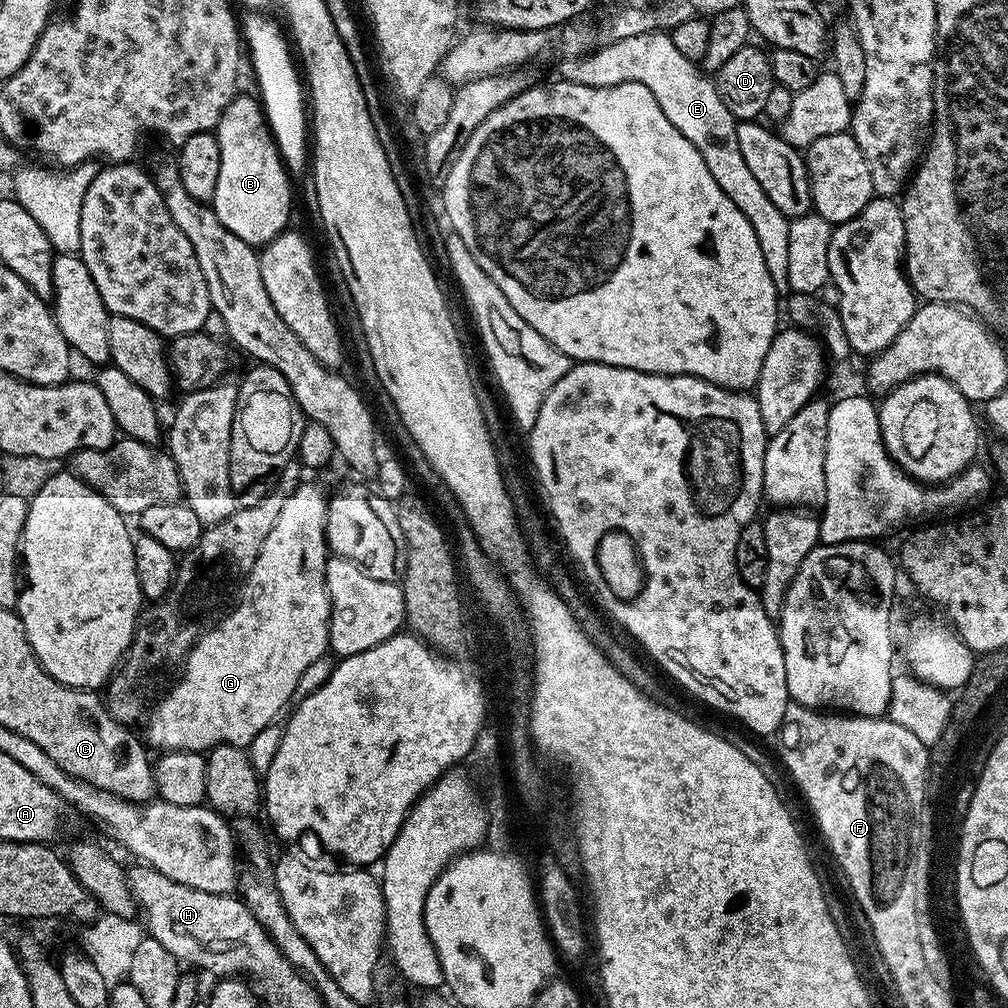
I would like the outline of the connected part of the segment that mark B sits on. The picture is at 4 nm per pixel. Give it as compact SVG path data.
M238 94L233 98L215 126L222 167L218 169L218 190L214 190L211 207L231 234L253 246L263 246L289 227L294 184L268 127L261 101L252 96Z

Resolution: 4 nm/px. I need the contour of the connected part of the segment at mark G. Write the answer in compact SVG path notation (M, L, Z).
M308 482L301 483L294 494L286 498L286 506L282 506L282 514L278 514L274 530L270 530L266 542L262 542L262 550L242 585L234 607L197 640L184 661L178 679L147 713L146 740L153 749L160 748L156 750L161 753L204 754L217 744L248 746L264 728L277 723L276 715L293 703L295 686L306 666L325 659L329 651L328 619L332 613L326 590L326 562L330 549L324 537L328 501L329 497L324 496L318 485Z

